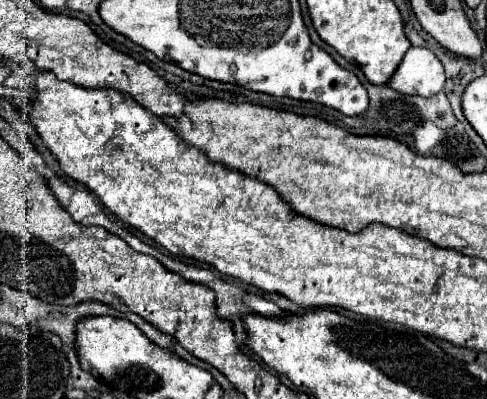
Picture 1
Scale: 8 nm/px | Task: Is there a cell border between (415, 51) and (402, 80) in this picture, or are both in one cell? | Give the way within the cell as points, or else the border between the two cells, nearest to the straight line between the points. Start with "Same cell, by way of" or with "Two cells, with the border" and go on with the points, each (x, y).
Same cell, by way of (414, 66)

